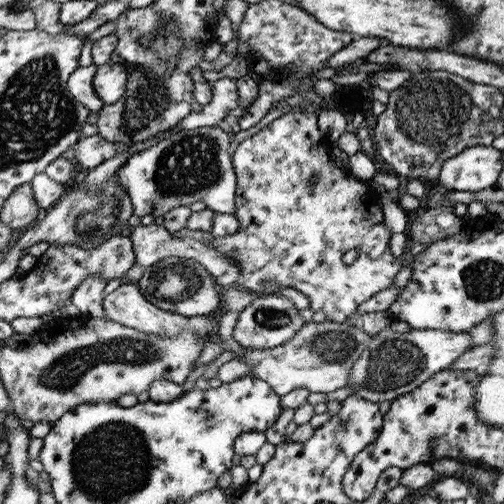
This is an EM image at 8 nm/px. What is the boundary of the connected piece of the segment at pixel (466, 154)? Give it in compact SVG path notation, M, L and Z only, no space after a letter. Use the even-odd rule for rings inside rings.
M470 146L446 158L435 181L450 191L477 192L497 185L502 152L489 146Z

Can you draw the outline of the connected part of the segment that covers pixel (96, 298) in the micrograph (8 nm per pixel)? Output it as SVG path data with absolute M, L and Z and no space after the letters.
M91 274L81 281L70 294L68 301L79 309L81 317L89 315L93 318L99 318L104 316L101 308L101 299L103 298L101 291L105 283L106 281L101 276Z

